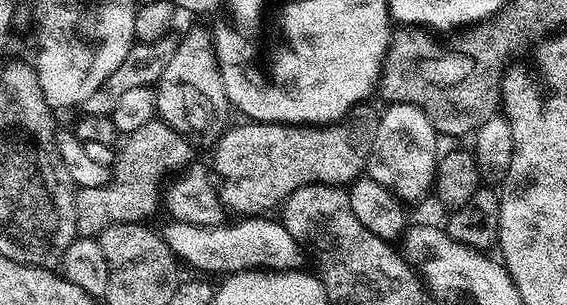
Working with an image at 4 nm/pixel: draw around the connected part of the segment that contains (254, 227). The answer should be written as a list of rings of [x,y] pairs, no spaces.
[[[251,214],[246,218],[239,218],[236,224],[224,222],[215,227],[203,227],[201,225],[191,225],[184,221],[176,220],[169,223],[167,229],[162,229],[161,235],[166,244],[171,247],[172,252],[180,261],[191,264],[199,272],[223,272],[230,274],[233,272],[249,272],[252,270],[270,270],[272,272],[286,272],[300,267],[303,260],[303,252],[300,241],[289,234],[289,230],[278,219],[267,220],[266,215]]]

